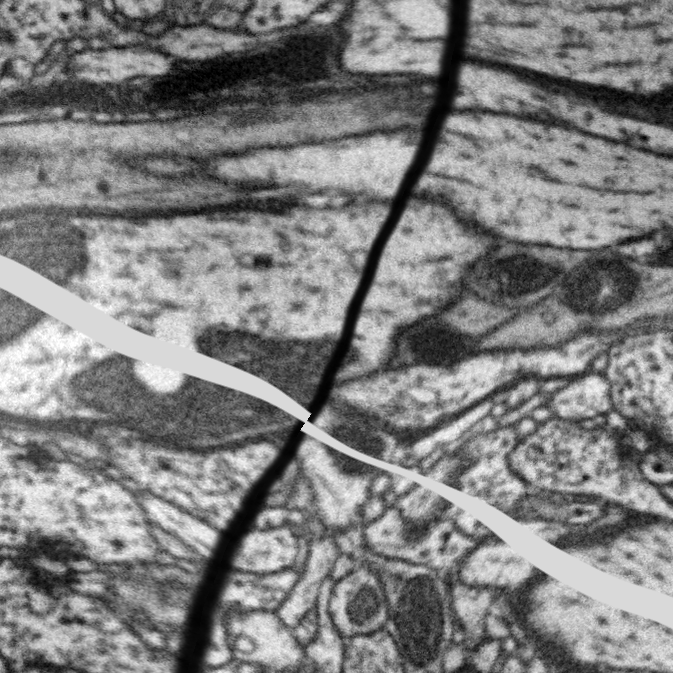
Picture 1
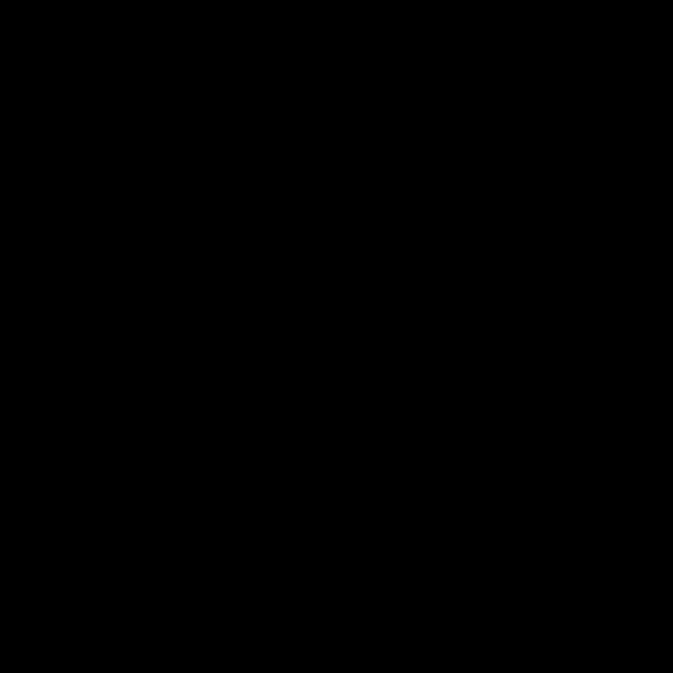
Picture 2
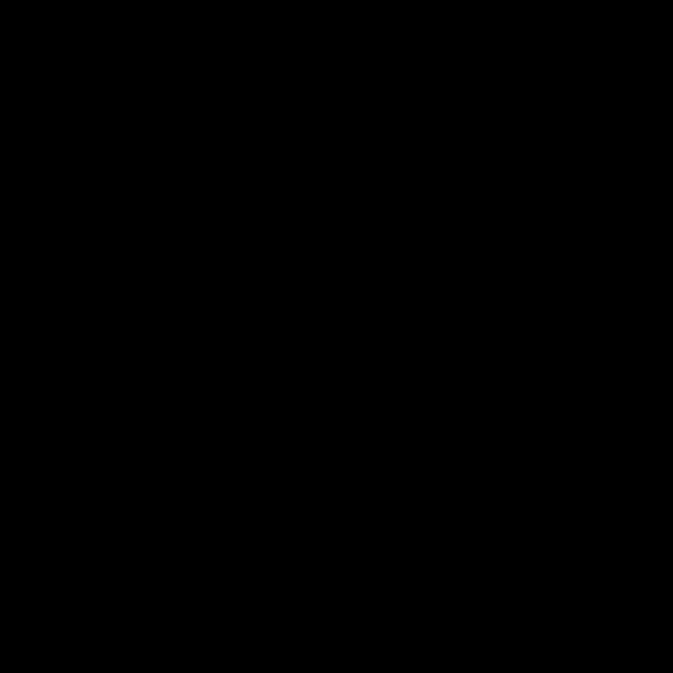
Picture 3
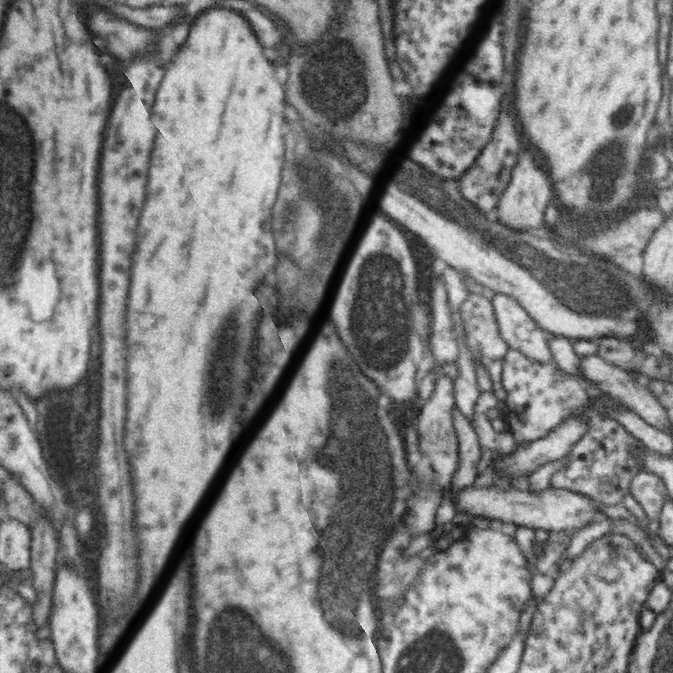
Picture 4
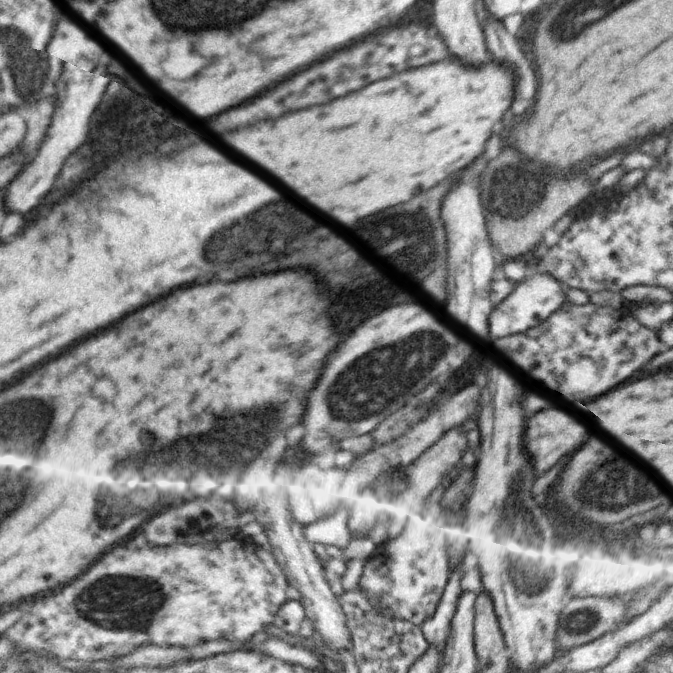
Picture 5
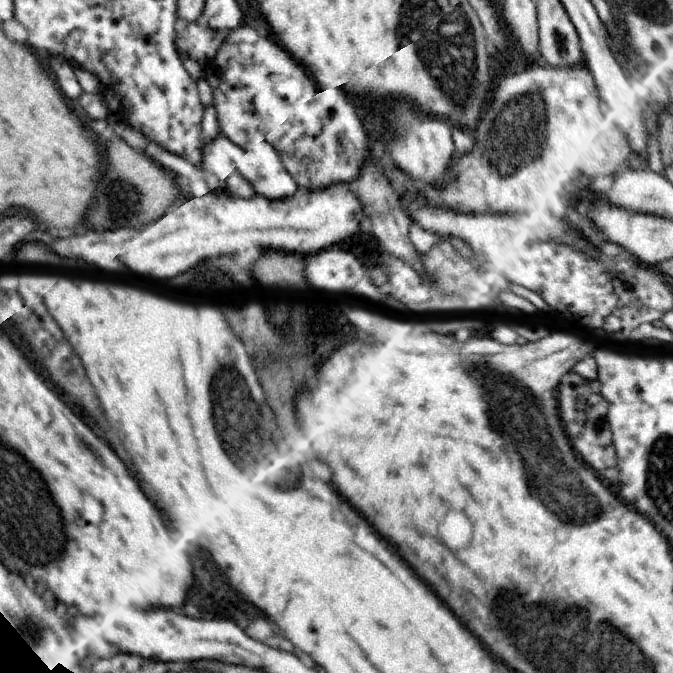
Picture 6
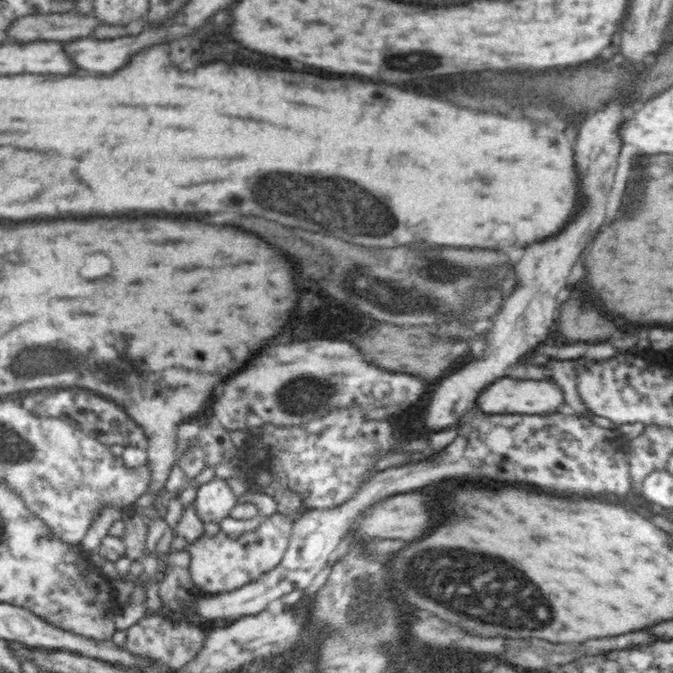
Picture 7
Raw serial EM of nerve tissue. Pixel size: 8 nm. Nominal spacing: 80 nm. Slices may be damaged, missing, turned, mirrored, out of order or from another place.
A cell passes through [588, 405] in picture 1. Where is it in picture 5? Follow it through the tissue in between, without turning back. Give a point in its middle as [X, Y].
[534, 299]

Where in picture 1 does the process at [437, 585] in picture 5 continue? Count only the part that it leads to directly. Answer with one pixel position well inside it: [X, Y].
[261, 552]

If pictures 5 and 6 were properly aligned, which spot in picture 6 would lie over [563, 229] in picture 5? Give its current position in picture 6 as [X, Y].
[145, 136]

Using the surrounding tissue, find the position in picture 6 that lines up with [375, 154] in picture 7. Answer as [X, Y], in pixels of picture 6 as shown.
[181, 436]

